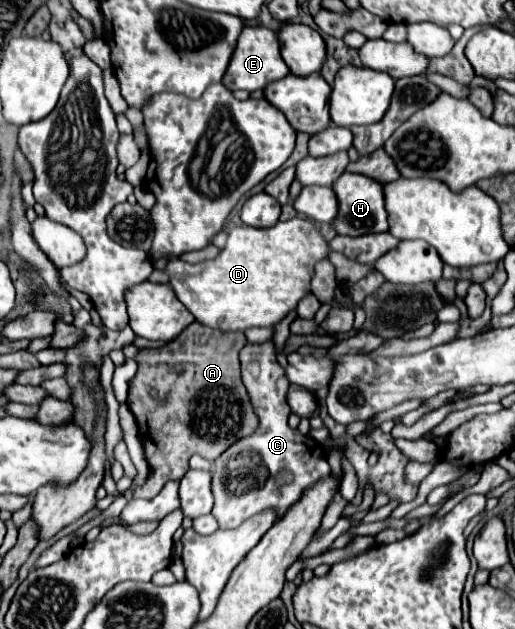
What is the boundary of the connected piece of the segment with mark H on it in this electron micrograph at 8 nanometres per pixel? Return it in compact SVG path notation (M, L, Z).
M344 172L340 180L336 180L336 186L332 190L338 196L340 212L338 218L332 222L338 234L346 236L362 236L362 234L372 234L372 232L386 232L388 230L388 214L384 208L384 186L376 180L368 180L368 176L360 174L350 174Z

